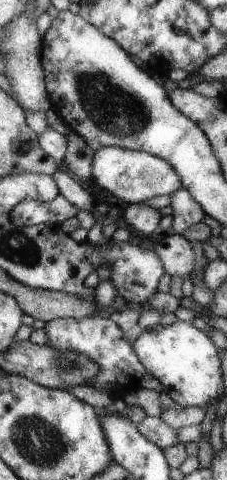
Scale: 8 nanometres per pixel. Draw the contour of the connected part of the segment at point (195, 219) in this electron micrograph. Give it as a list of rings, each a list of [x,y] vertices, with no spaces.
[[[184,187],[171,195],[171,209],[173,216],[172,233],[183,236],[183,232],[197,223],[203,223],[206,215],[204,208]]]

